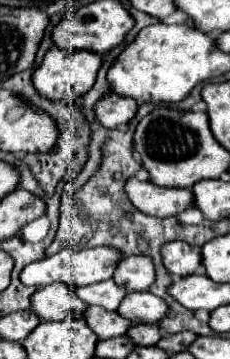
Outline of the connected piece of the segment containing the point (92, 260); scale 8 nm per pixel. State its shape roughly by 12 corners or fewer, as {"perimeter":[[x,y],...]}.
{"perimeter":[[113,247],[61,249],[29,263],[21,283],[83,287],[111,279]]}

